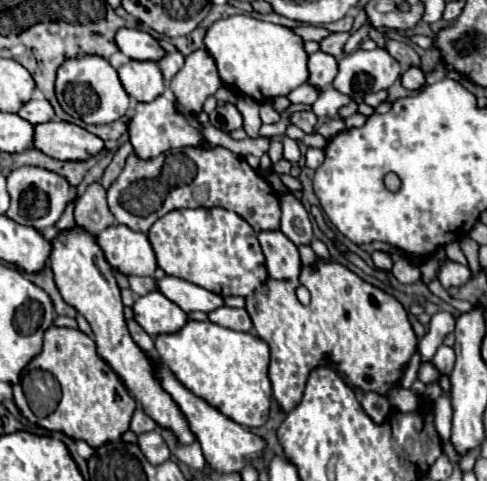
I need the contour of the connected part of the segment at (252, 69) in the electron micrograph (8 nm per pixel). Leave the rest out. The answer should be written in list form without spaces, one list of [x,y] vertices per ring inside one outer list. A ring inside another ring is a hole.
[[[235,14],[217,20],[207,28],[203,48],[215,60],[221,82],[259,104],[265,104],[277,96],[287,96],[291,90],[309,80],[307,52],[301,36],[281,24]]]

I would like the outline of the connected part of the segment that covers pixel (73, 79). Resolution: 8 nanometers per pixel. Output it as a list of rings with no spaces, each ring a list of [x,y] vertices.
[[[83,56],[83,58],[69,58],[57,74],[57,100],[65,112],[73,116],[79,114],[79,118],[85,124],[109,124],[125,116],[129,98],[123,90],[119,76],[115,68],[101,56]]]

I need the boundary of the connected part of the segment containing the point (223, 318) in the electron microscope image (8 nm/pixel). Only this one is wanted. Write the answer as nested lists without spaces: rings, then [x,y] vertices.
[[[221,306],[221,308],[213,310],[213,312],[209,312],[209,320],[219,324],[219,326],[239,330],[239,332],[251,332],[251,328],[253,328],[251,318],[249,318],[247,310],[243,310],[243,308]]]

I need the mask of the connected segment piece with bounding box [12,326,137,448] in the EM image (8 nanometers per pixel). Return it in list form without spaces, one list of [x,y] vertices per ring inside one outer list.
[[[57,326],[47,328],[45,336],[43,336],[43,350],[33,358],[31,366],[33,368],[41,368],[41,370],[49,370],[59,380],[61,390],[63,390],[63,398],[61,398],[57,410],[53,414],[49,414],[47,418],[43,418],[43,420],[36,420],[38,418],[31,411],[21,384],[12,385],[13,401],[22,415],[31,423],[38,424],[46,430],[51,430],[51,432],[63,432],[63,434],[67,434],[73,440],[85,440],[91,448],[101,448],[105,442],[115,442],[115,440],[121,438],[123,432],[129,430],[129,422],[131,422],[133,410],[137,408],[137,402],[127,392],[127,388],[123,386],[123,382],[119,380],[119,376],[109,368],[109,364],[105,364],[97,356],[95,342],[87,334],[83,334],[81,330],[57,328]]]

